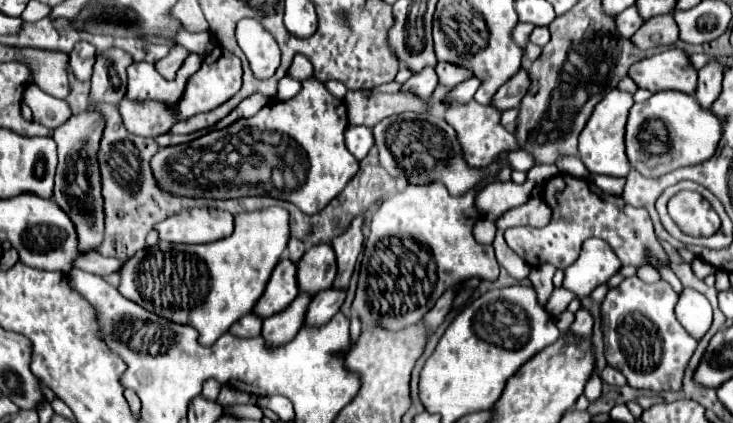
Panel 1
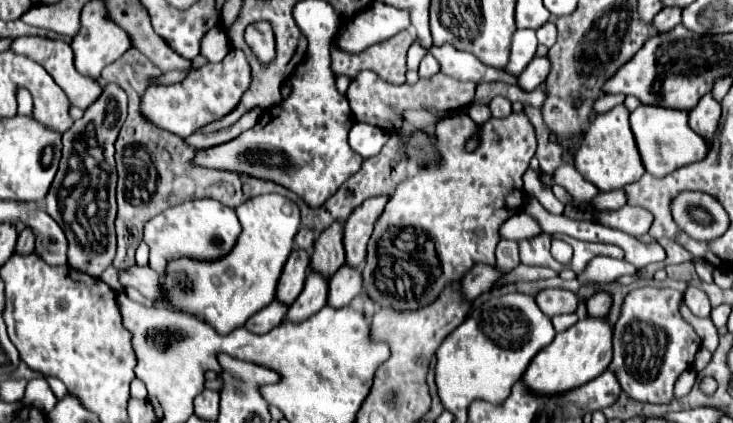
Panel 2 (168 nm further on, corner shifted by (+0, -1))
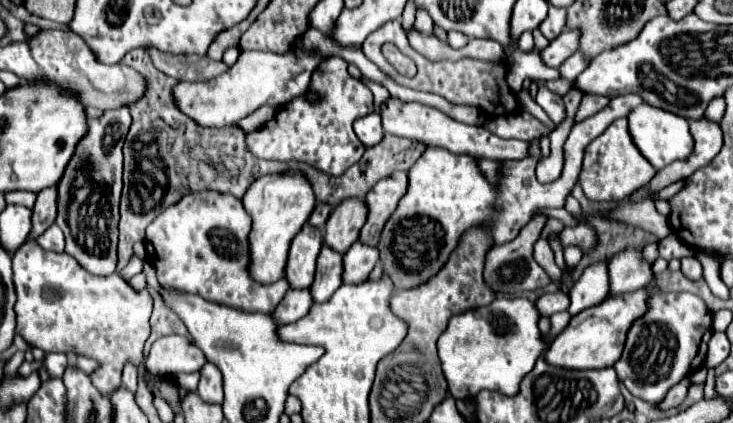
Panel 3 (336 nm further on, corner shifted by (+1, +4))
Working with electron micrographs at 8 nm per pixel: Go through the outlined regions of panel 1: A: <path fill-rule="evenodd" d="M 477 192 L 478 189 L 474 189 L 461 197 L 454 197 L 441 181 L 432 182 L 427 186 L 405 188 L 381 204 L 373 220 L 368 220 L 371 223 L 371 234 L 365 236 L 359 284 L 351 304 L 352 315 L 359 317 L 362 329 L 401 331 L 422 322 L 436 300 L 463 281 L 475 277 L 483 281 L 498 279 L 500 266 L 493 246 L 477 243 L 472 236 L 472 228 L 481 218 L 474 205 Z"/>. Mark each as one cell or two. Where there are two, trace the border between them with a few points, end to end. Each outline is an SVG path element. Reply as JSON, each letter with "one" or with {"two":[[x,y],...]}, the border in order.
{"A":"one"}

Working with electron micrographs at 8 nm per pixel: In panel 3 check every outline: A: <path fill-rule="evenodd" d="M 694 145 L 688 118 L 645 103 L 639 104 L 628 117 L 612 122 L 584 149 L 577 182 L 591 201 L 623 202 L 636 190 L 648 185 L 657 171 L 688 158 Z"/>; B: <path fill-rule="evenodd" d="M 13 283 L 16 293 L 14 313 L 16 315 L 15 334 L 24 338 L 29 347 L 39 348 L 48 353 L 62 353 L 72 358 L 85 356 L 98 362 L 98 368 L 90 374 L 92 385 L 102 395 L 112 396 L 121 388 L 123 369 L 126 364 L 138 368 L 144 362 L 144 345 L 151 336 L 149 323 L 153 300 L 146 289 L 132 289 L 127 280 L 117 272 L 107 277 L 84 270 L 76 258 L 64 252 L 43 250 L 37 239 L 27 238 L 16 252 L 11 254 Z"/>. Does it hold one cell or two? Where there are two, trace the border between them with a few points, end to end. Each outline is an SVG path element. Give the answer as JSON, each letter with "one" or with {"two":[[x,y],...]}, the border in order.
{"A":{"two":[[627,117],[628,133],[633,143],[656,171]]},"B":"one"}

